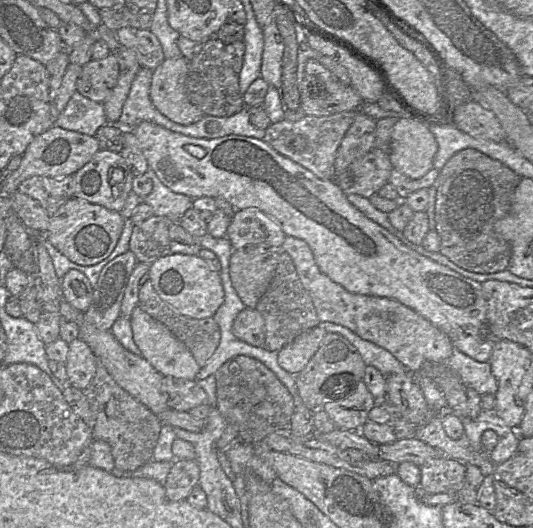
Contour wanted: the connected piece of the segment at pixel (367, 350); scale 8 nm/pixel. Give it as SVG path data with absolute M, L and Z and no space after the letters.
M321 323L327 333L336 333L346 338L359 352L364 363L378 369L385 377L392 374L409 373L416 381L416 377L407 370L389 351L364 340L350 329L333 323Z

